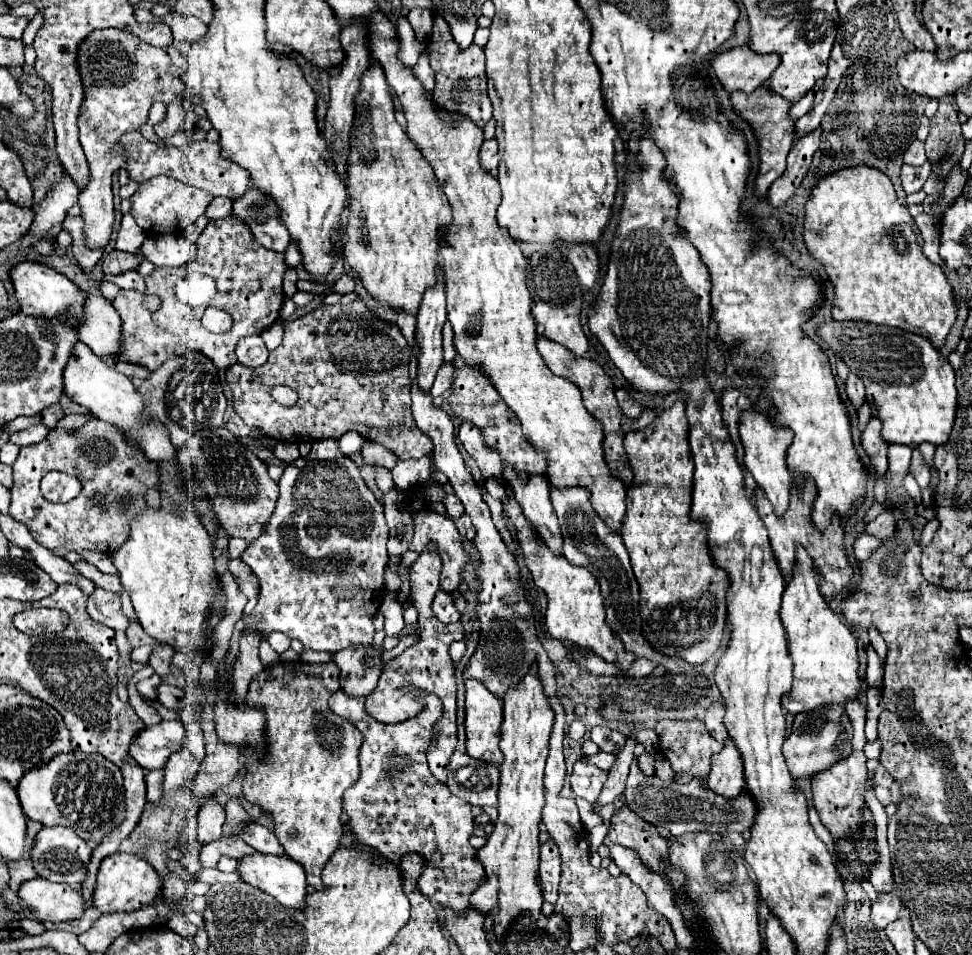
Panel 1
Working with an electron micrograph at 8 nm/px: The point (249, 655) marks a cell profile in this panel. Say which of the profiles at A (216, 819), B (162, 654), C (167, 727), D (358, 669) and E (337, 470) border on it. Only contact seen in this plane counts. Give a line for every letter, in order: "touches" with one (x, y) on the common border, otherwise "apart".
A: apart
B: apart
C: apart
D: apart
E: touches (255, 631)

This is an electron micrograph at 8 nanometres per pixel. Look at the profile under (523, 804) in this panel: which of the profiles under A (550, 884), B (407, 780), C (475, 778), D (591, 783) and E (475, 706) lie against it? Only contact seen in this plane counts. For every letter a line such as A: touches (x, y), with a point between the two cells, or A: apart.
A: touches (538, 859)
B: touches (479, 862)
C: touches (498, 786)
D: apart
E: touches (501, 732)

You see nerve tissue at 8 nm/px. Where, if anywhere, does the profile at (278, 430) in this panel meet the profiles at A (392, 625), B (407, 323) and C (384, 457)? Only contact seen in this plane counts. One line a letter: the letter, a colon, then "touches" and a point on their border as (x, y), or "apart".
A: apart
B: touches (403, 334)
C: touches (383, 445)

